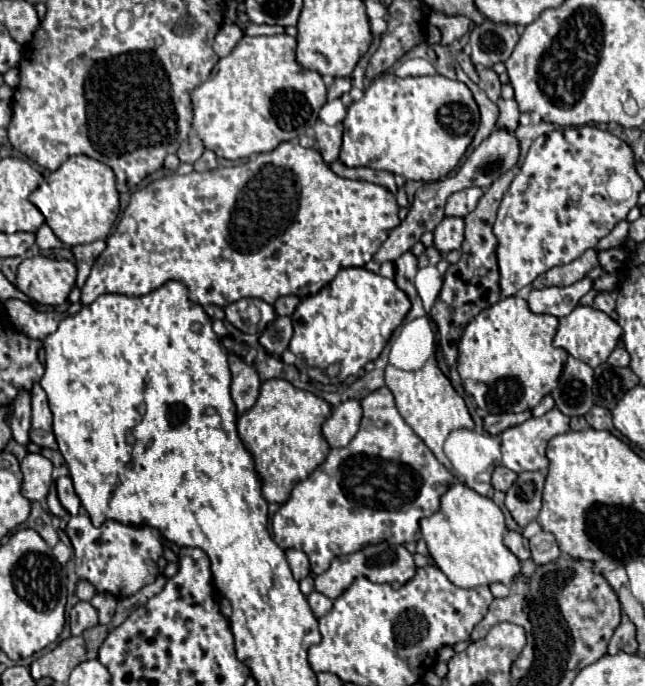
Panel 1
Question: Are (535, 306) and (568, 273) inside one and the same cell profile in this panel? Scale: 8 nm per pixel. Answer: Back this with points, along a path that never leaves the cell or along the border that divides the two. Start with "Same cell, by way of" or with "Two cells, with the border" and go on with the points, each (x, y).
Two cells, with the border (534, 288), (537, 288), (539, 290), (539, 288), (549, 288), (549, 286), (570, 286), (571, 284), (577, 283), (579, 280), (582, 280), (586, 277)

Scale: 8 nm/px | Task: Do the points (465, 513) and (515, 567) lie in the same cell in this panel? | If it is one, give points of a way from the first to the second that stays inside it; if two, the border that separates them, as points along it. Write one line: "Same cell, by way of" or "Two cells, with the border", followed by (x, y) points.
Same cell, by way of (490, 545), (503, 556)

